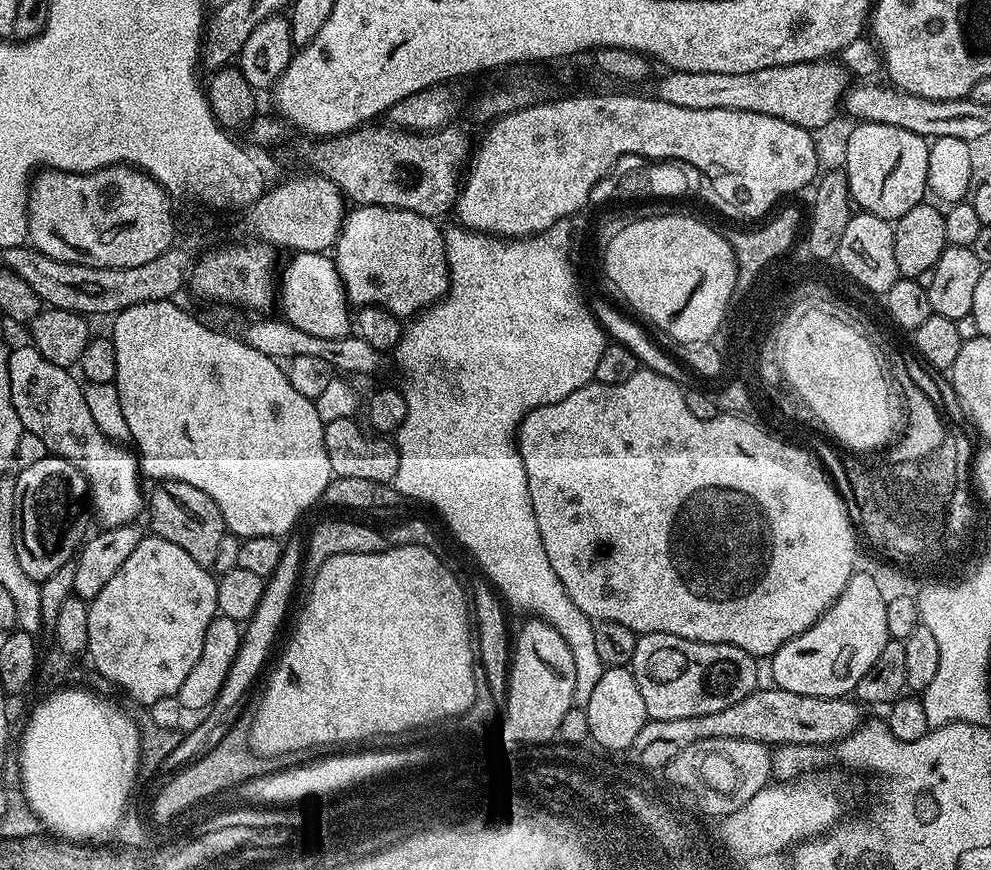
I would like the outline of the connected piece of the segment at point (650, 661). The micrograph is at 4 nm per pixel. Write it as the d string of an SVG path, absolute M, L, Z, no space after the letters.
M645 632L637 635L634 646L634 658L630 665L632 677L642 690L642 702L646 702L646 714L649 720L674 720L676 718L702 718L706 714L718 714L726 706L734 706L746 698L746 694L755 692L757 657L738 650L738 646L729 644L707 644L678 638L678 634Z

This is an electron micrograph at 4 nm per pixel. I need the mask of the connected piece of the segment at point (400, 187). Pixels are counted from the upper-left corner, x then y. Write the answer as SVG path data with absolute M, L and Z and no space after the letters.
M364 126L347 135L320 138L315 142L300 138L304 140L287 145L288 156L292 160L305 160L312 167L309 169L313 173L323 174L334 181L353 205L381 204L387 208L401 208L433 218L440 218L443 212L451 213L460 191L462 173L474 148L473 141L468 141L467 134L459 132L456 126L445 126L437 132L405 132L403 128L391 126L372 127L376 126Z

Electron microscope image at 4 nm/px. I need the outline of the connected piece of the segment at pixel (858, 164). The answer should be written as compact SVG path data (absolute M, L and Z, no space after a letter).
M855 125L844 148L842 167L848 173L848 192L857 209L895 222L925 199L928 186L928 145L924 137L898 126Z

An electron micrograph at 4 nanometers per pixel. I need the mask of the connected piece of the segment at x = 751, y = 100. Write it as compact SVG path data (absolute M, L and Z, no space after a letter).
M835 59L811 60L805 64L783 64L766 70L754 70L750 74L690 74L689 72L663 73L665 76L656 84L655 99L670 102L670 106L682 106L686 110L742 110L757 112L786 122L794 122L809 130L824 128L836 116L845 92L850 87L850 73Z

